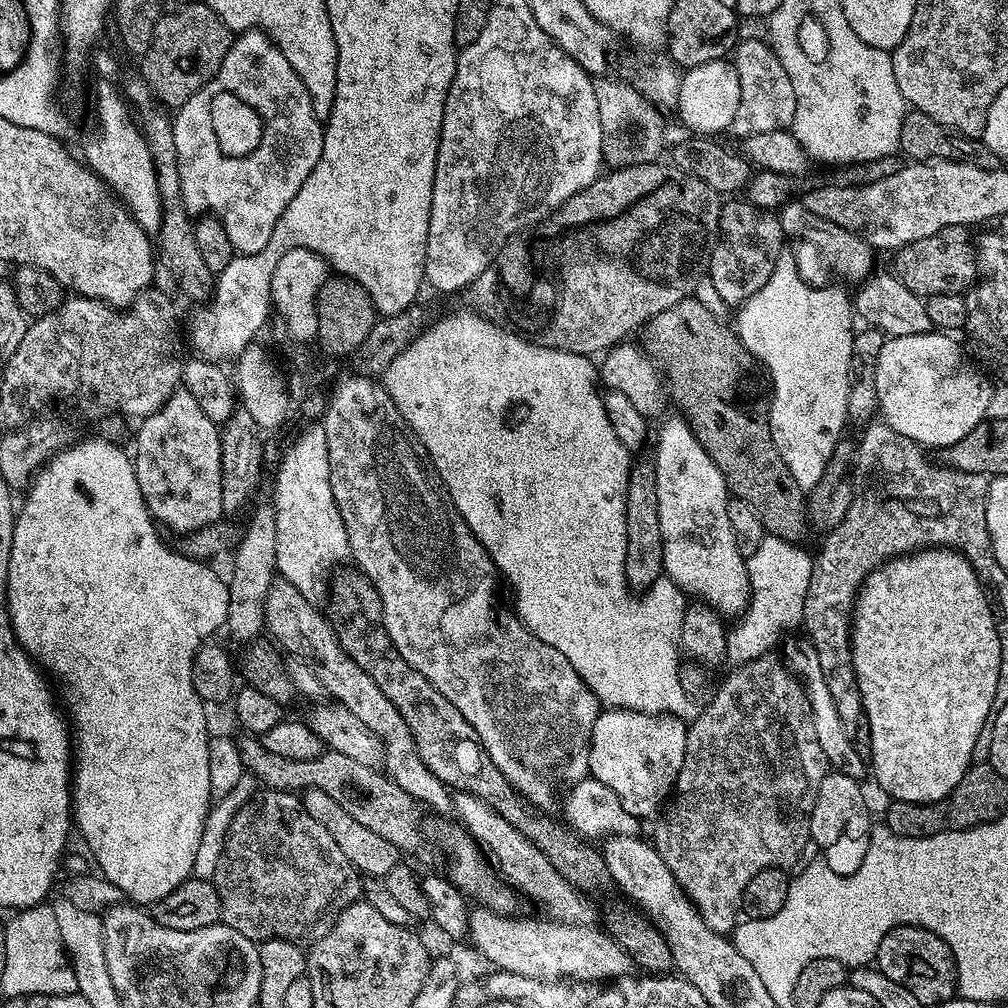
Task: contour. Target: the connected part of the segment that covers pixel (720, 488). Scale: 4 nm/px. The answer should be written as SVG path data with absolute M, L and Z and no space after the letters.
M683 418L665 419L660 441L656 444L656 481L658 482L658 522L662 522L664 543L664 571L667 579L675 584L681 593L689 592L692 598L699 598L721 617L739 617L747 609L754 584L748 581L746 557L734 542L734 530L730 530L728 501L730 493L718 466L702 450L694 438L690 426Z

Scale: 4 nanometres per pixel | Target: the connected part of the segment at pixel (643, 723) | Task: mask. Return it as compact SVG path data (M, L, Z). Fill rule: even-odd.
M633 708L601 711L592 731L591 775L599 778L603 784L608 784L610 790L618 794L630 816L652 816L656 808L665 807L664 792L673 791L674 777L680 773L680 761L686 758L687 737L688 724L678 716L669 716L662 712L639 712Z

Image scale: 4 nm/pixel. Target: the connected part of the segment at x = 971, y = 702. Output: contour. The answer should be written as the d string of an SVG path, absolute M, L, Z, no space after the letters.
M922 548L918 552L910 552L906 556L894 556L871 572L864 585L856 593L856 602L852 609L852 665L860 691L860 707L862 714L870 722L870 742L872 755L870 757L870 772L876 775L880 788L889 792L892 800L902 802L918 802L933 804L944 800L946 794L962 782L962 778L972 767L974 761L974 746L978 738L985 735L993 715L992 707L998 690L998 666L1000 651L998 650L998 630L996 619L992 617L992 607L988 604L988 594L976 577L976 571L962 553L951 548Z

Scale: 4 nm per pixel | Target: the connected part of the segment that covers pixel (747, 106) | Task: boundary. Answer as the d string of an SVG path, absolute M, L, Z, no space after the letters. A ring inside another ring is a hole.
M741 39L734 49L734 63L738 70L738 86L742 86L742 98L734 113L730 132L737 138L766 134L766 130L791 129L794 118L794 86L790 86L790 78L786 70L782 70L782 62L778 62L771 43L761 40Z

